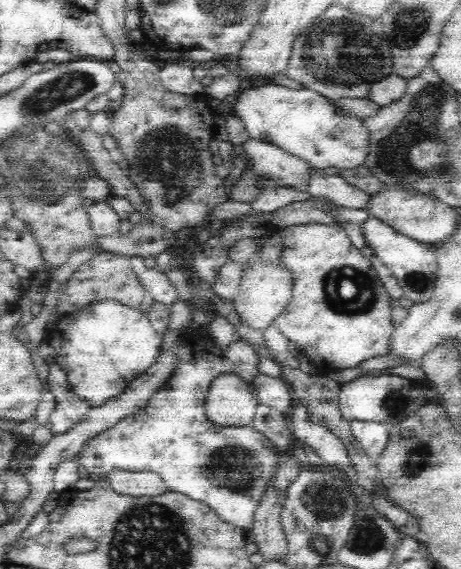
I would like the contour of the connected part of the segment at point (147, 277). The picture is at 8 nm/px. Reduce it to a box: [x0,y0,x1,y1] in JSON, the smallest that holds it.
[130,256,179,305]

